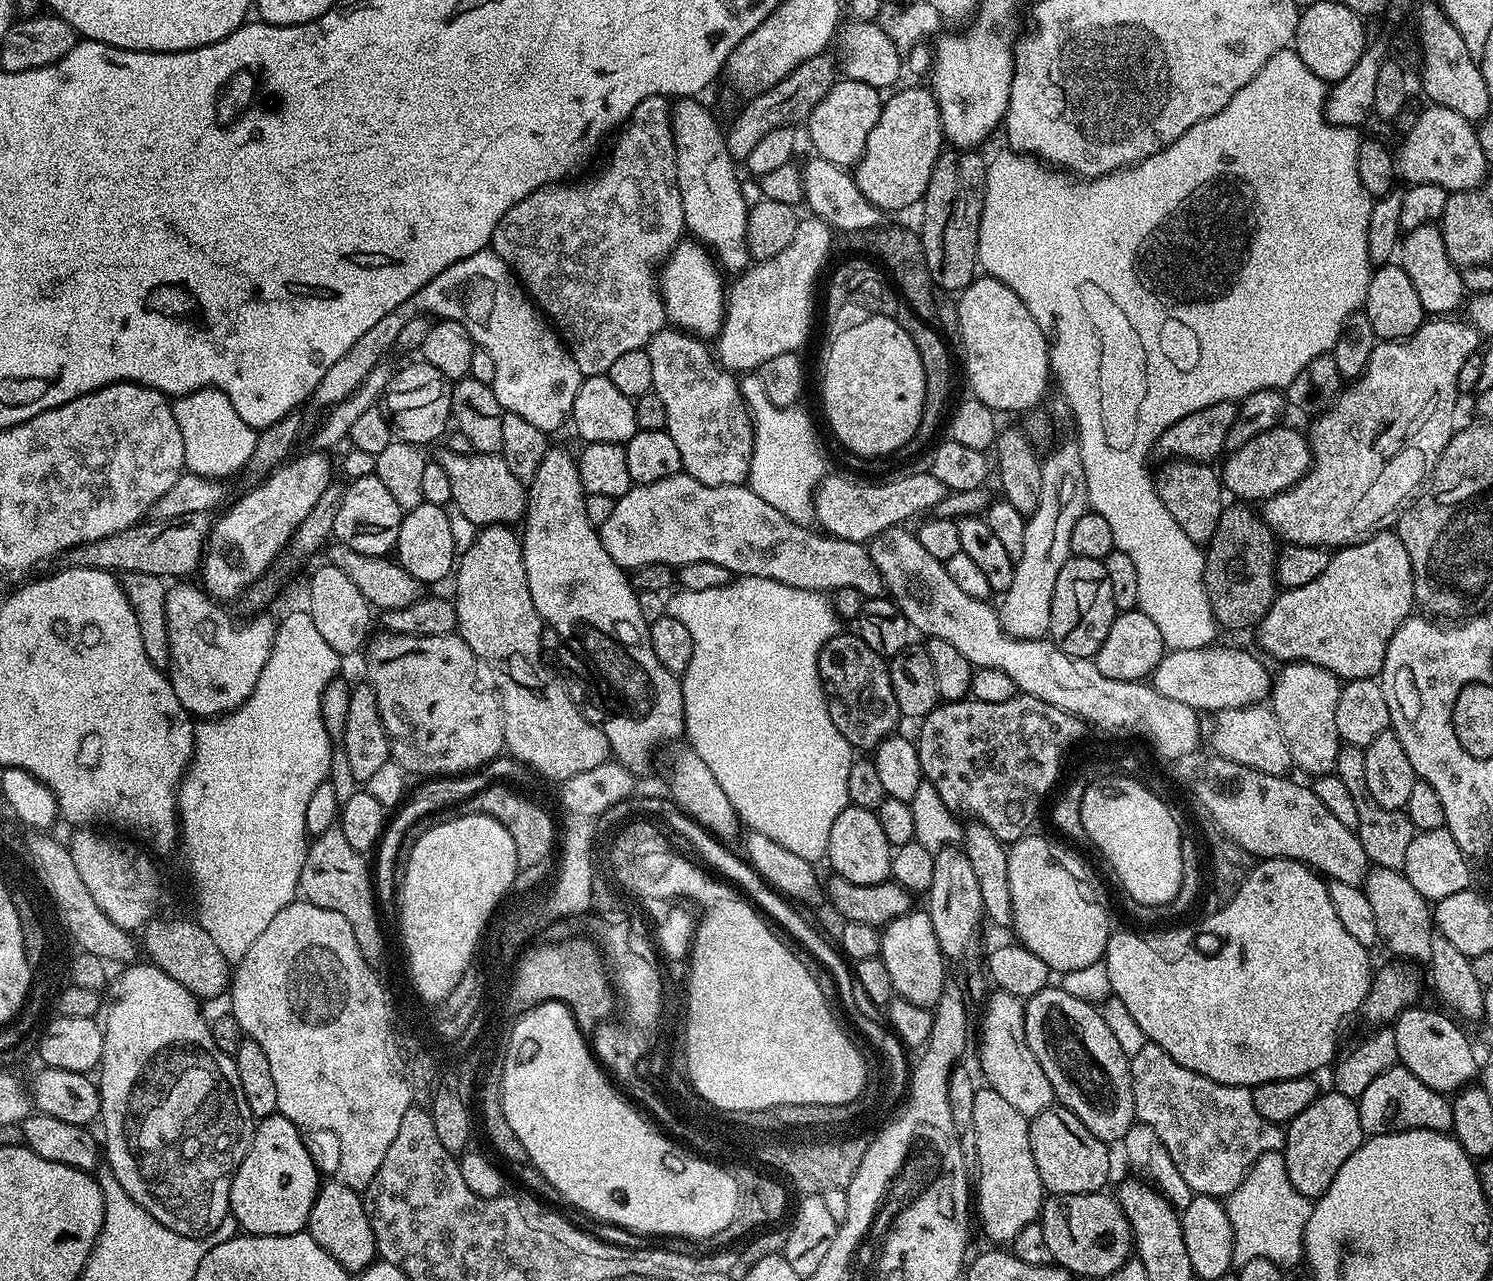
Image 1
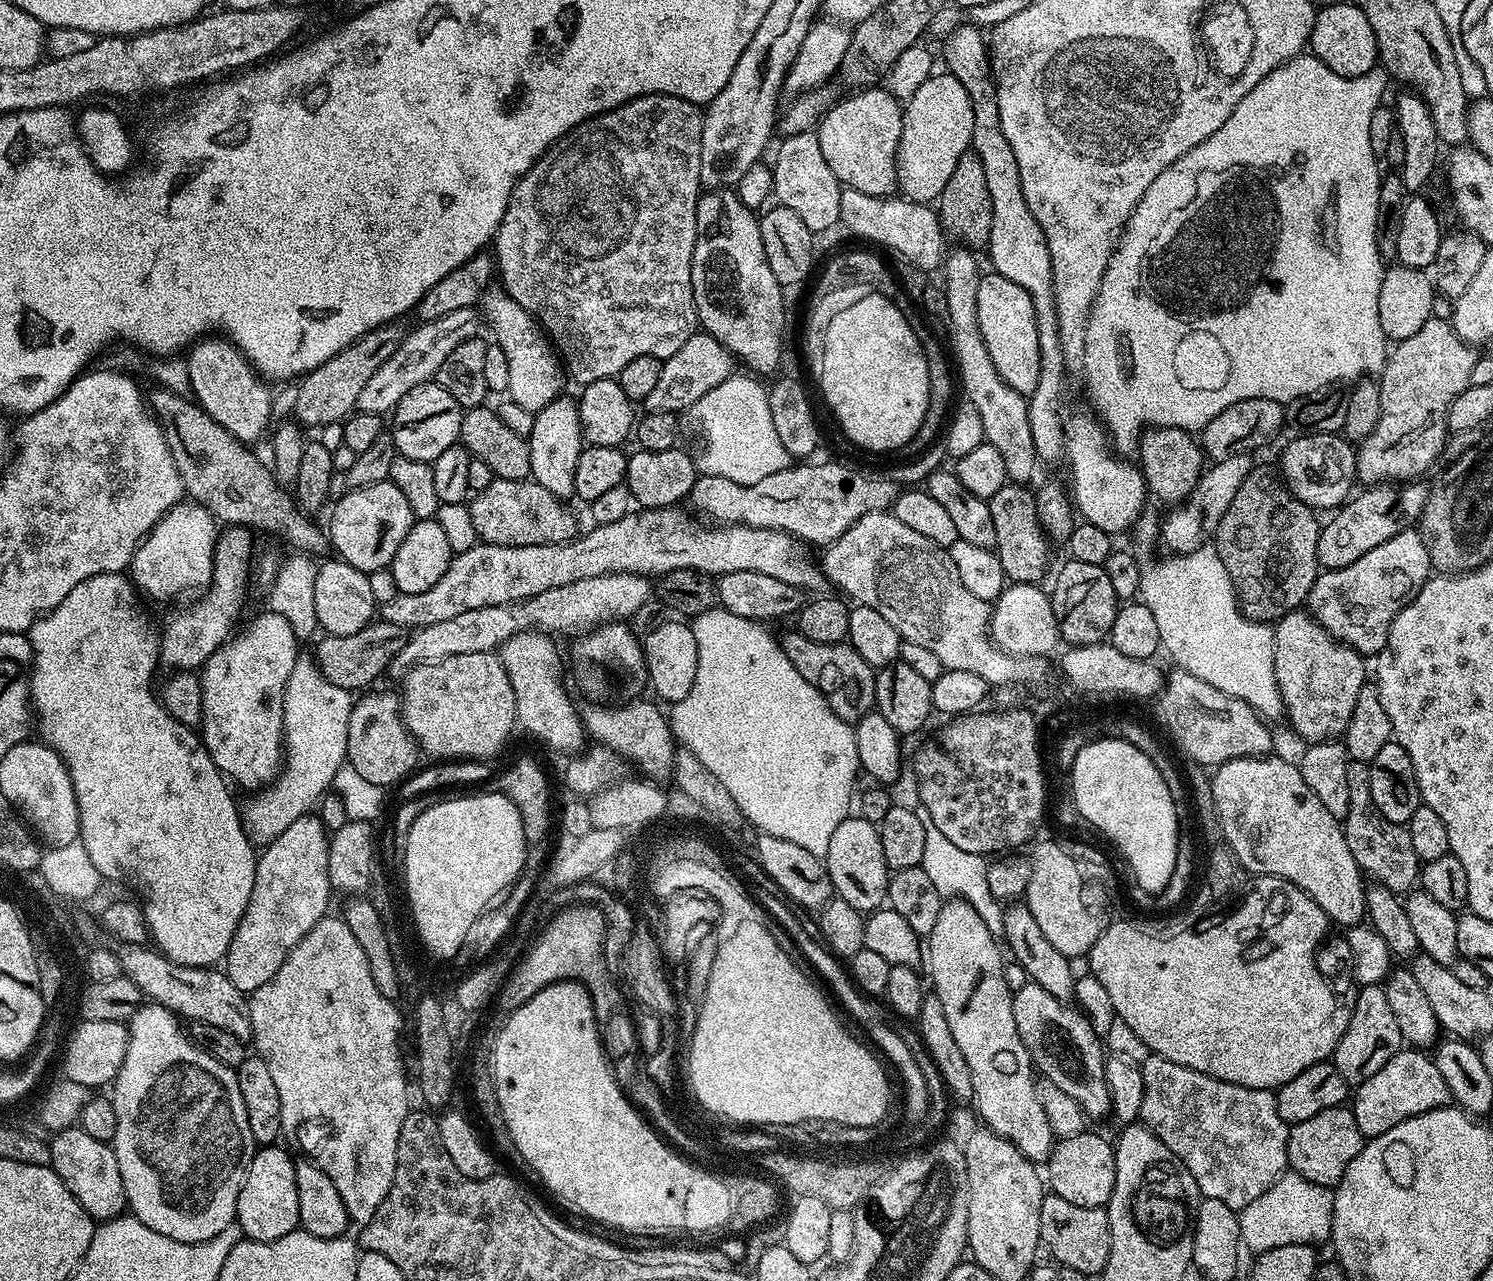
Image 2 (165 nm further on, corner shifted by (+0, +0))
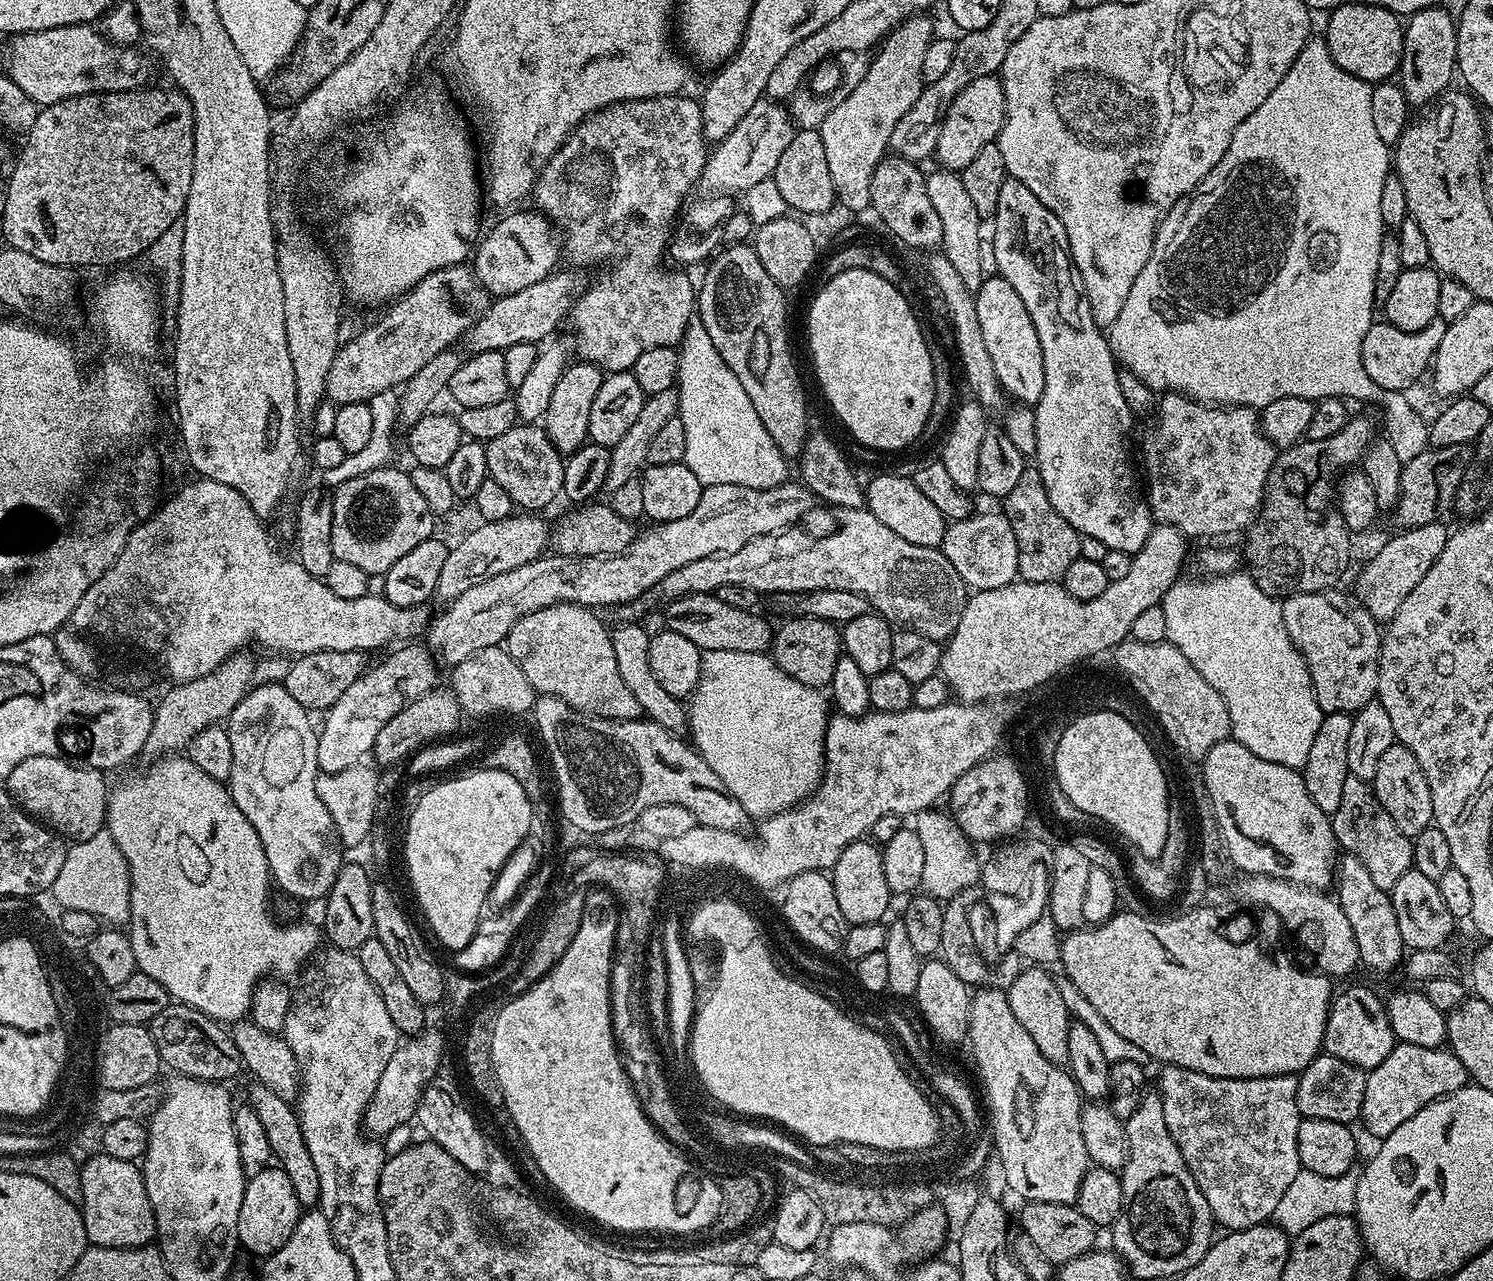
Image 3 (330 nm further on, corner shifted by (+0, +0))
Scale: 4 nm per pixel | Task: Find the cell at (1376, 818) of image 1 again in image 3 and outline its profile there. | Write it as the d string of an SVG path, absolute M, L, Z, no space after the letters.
M1348 776L1342 786L1342 799L1338 810L1330 813L1330 819L1337 845L1347 855L1358 858L1358 862L1366 866L1371 880L1384 892L1391 893L1393 886L1398 883L1398 878L1413 871L1412 840L1402 834L1398 826L1394 826L1394 818L1386 814L1369 781Z

